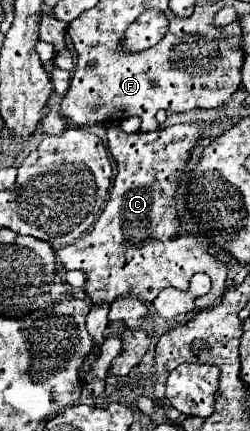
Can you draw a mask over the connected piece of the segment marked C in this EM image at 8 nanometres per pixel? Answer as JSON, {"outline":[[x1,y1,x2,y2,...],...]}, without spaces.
{"outline":[[201,121,177,123,153,133,125,133,121,127,107,129,107,147,117,163,109,203,89,233,55,253,65,269,79,269,89,275,85,291,95,305,115,301,127,293,153,301,165,287,187,291,189,279,195,273,207,273,213,281,211,291,195,299,197,307,213,307,221,301,227,287,227,261,213,257,205,245,179,223,175,211,179,181,185,173,191,149,197,147,201,137]]}

